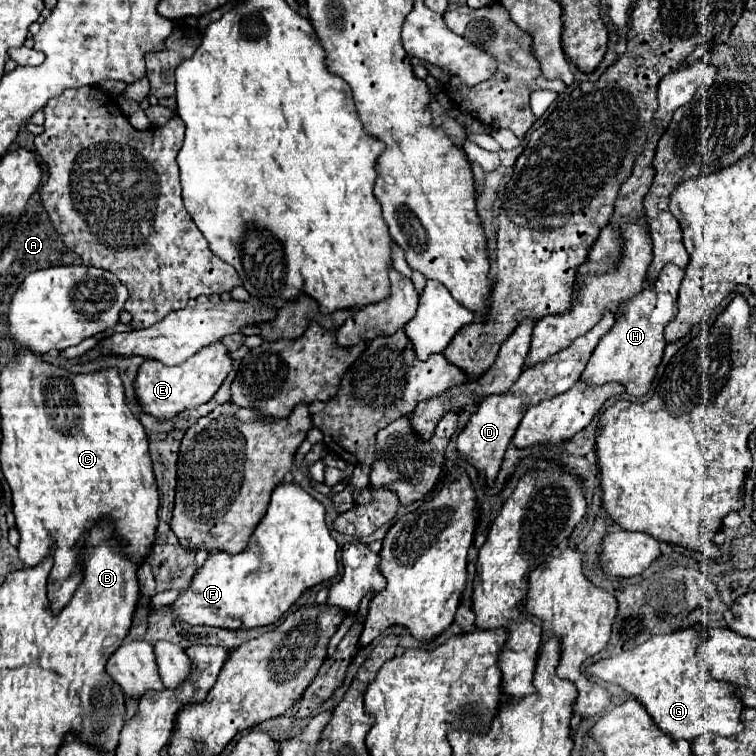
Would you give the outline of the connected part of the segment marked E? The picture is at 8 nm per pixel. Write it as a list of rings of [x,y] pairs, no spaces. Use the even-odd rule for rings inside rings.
[[[215,341],[213,345],[207,345],[201,351],[197,351],[191,359],[173,367],[157,359],[145,359],[135,379],[135,393],[145,413],[155,415],[157,419],[171,419],[173,415],[185,409],[193,409],[201,403],[207,403],[221,387],[223,379],[229,375],[231,369],[233,369],[231,353],[221,341]]]

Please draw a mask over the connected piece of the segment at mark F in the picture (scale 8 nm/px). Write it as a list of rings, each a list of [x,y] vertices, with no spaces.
[[[279,483],[271,495],[271,503],[265,517],[249,539],[249,545],[235,555],[227,551],[211,551],[209,559],[197,569],[189,589],[163,611],[175,615],[177,619],[189,625],[211,625],[223,629],[249,629],[257,625],[275,623],[299,599],[305,589],[337,575],[337,543],[329,533],[325,513],[325,505],[311,497],[299,483]]]

